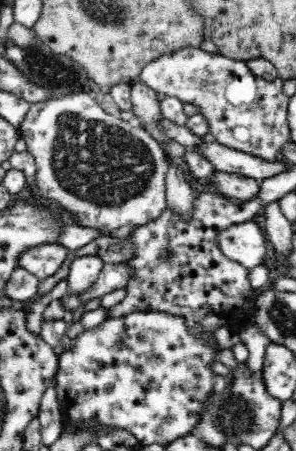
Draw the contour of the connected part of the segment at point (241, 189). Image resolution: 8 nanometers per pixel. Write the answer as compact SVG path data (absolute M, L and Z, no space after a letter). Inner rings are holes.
M215 170L211 175L211 185L215 187L217 194L224 195L235 201L249 201L260 190L260 181L245 177L241 174L227 173Z

